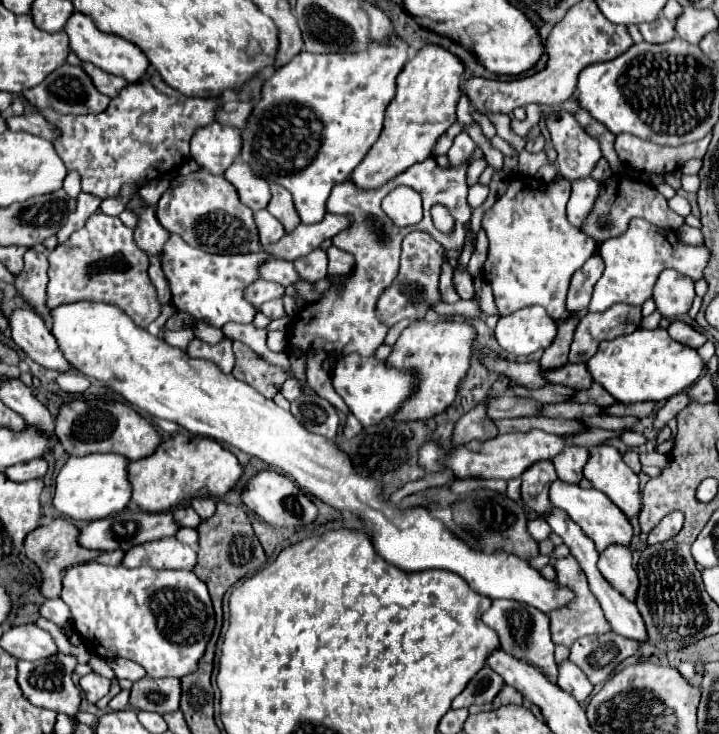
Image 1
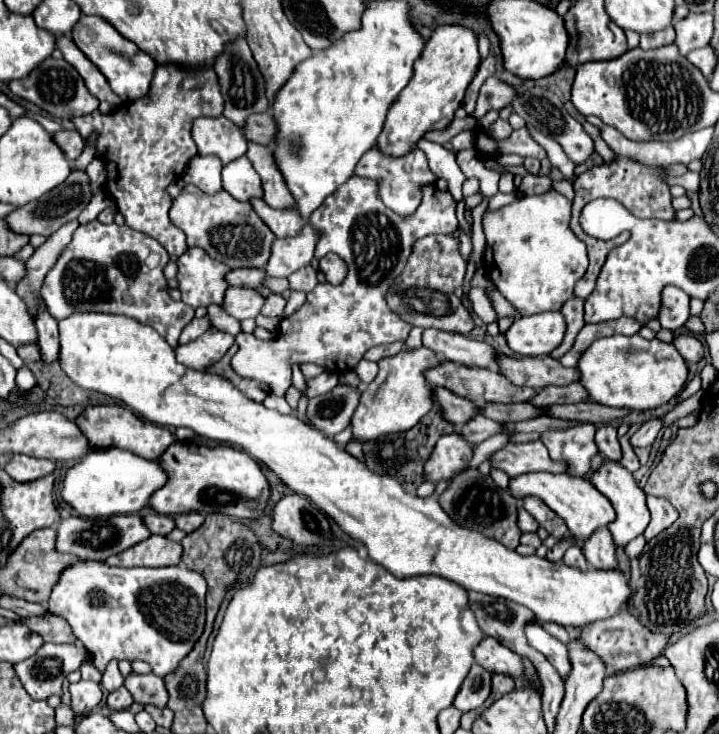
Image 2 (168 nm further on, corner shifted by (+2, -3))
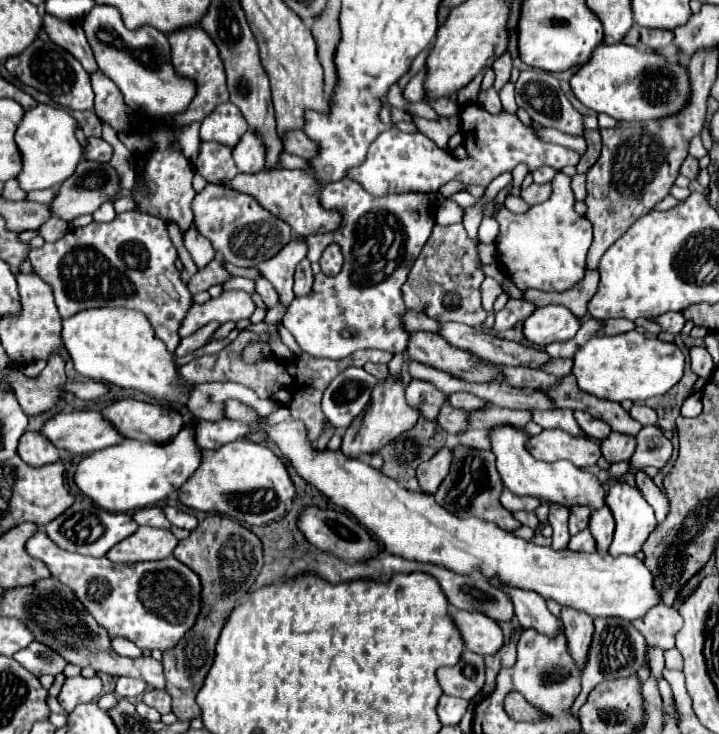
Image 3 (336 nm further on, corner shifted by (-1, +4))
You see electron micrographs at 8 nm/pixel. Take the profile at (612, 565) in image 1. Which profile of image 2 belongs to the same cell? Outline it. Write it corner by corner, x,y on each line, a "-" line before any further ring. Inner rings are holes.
597,529
593,537
583,543
583,553
591,567
595,569
615,569
617,567
617,547
609,529

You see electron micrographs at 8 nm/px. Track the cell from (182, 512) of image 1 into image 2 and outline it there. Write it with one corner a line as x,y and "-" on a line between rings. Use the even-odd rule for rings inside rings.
147,513
147,515
143,515
143,521
145,521
145,527
147,527
151,533
159,533
159,535
167,535
169,531
175,529
173,517
167,517
167,515

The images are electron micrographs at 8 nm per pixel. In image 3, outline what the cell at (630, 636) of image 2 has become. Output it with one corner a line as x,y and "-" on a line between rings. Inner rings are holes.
654,606
646,612
646,616
638,618
632,622
636,630
646,640
646,646
650,648
660,648
660,650
670,650
674,648
674,634
682,626
682,616
678,614
676,608
668,606

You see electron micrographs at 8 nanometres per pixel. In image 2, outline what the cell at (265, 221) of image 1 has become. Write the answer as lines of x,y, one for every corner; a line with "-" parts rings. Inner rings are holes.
253,199
249,201
255,209
255,213
269,225
269,229
277,235
277,237
293,237
297,233
301,233
301,229
305,227
305,219
295,211
295,207
289,209
273,209
269,207
263,199

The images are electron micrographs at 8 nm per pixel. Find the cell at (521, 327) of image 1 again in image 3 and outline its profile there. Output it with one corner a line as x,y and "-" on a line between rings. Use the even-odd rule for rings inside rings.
544,306
536,308
526,320
524,320
524,336
532,344
548,346
552,342
564,342
576,336
580,328
578,318
564,306

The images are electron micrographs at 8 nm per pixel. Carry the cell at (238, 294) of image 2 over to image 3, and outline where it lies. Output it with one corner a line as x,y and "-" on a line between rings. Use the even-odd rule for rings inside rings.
222,290
218,298
212,298
206,304
192,306
192,312
188,312
188,316
184,318
184,324
180,326
180,336
186,338
212,320
224,324
228,320
238,322
242,318
250,318
254,310
256,310
256,304
248,292

